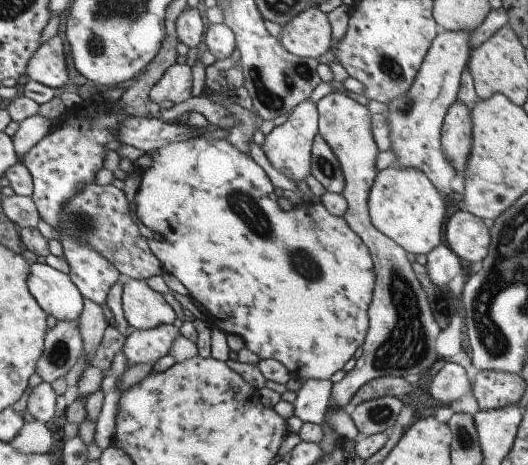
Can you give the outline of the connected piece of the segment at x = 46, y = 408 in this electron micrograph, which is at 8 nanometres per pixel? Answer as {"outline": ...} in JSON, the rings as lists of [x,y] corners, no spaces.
{"outline":[[[40,383],[31,389],[27,401],[27,412],[35,417],[35,420],[46,423],[53,420],[62,408],[61,397],[56,394],[49,383]]]}

